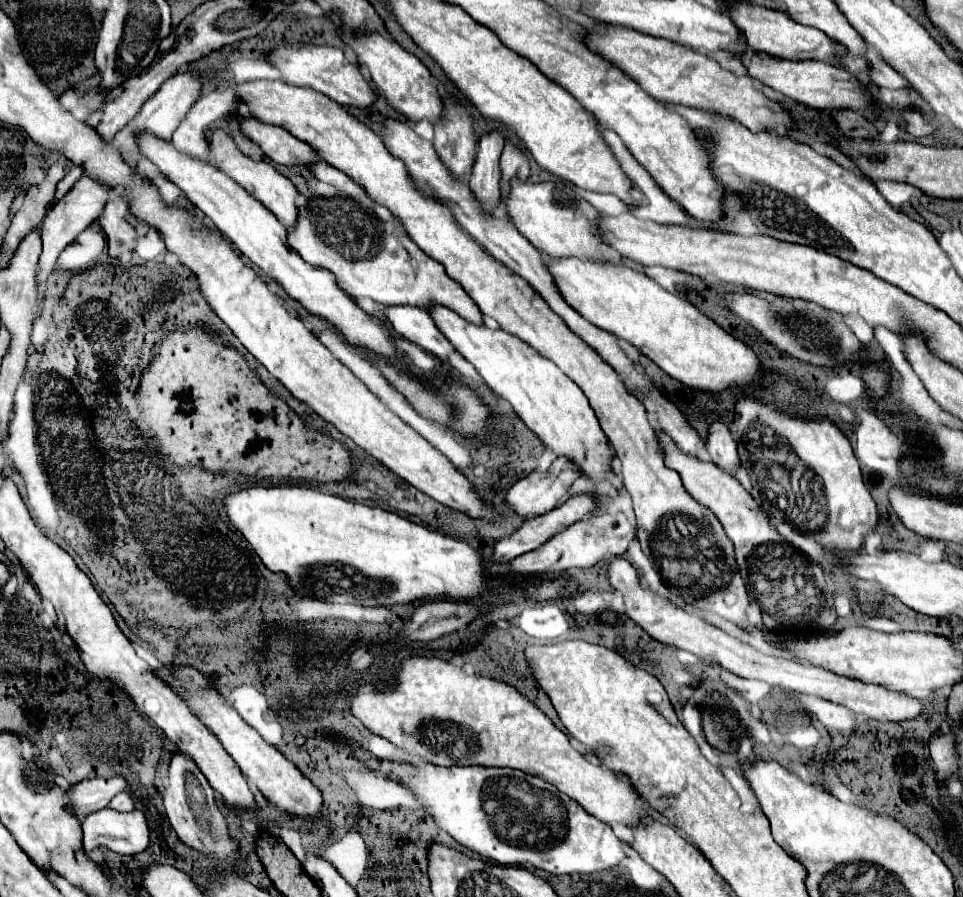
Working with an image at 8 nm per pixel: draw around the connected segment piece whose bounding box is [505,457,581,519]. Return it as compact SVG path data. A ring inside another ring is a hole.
M559 457L551 463L545 473L533 471L525 479L517 481L505 495L507 507L521 519L539 517L549 513L559 497L565 497L571 483L579 477L577 467L565 457Z

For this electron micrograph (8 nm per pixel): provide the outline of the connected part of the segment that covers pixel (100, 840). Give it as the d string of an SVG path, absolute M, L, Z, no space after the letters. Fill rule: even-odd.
M101 809L83 821L83 849L89 853L97 847L109 847L121 855L137 855L149 847L151 829L143 811L119 813Z

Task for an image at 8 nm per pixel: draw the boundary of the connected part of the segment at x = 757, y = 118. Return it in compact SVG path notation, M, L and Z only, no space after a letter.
M595 23L595 27L595 31L589 31L585 35L585 45L593 53L605 57L609 63L619 67L623 73L627 73L651 97L729 115L751 131L775 131L779 127L791 125L789 113L777 101L765 97L765 93L751 77L737 77L723 69L715 59L695 53L693 49L685 49L683 45L677 45L669 39L657 39L635 29L603 23Z

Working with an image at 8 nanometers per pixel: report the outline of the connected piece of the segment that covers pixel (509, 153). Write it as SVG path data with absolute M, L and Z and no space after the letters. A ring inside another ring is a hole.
M505 143L501 155L501 193L509 193L509 185L513 179L519 179L523 183L529 179L529 161L511 143Z

